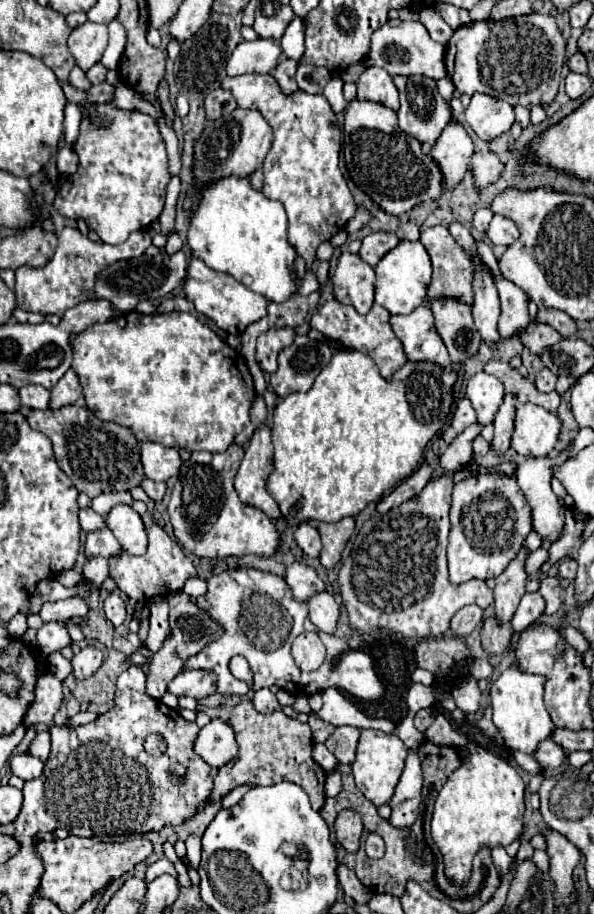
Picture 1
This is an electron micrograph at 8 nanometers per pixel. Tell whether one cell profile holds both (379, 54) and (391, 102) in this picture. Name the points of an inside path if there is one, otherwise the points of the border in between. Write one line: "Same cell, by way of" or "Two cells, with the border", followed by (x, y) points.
Two cells, with the border (365, 67), (377, 66), (380, 68), (384, 68), (384, 70), (386, 70), (386, 72), (388, 72), (388, 74), (390, 74), (390, 76), (393, 77)

